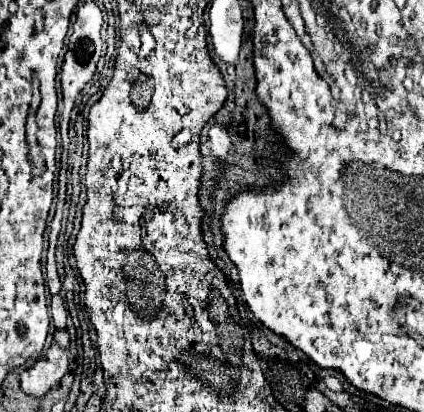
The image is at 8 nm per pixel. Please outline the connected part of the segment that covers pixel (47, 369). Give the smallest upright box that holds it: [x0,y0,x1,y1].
[20,362,68,396]

